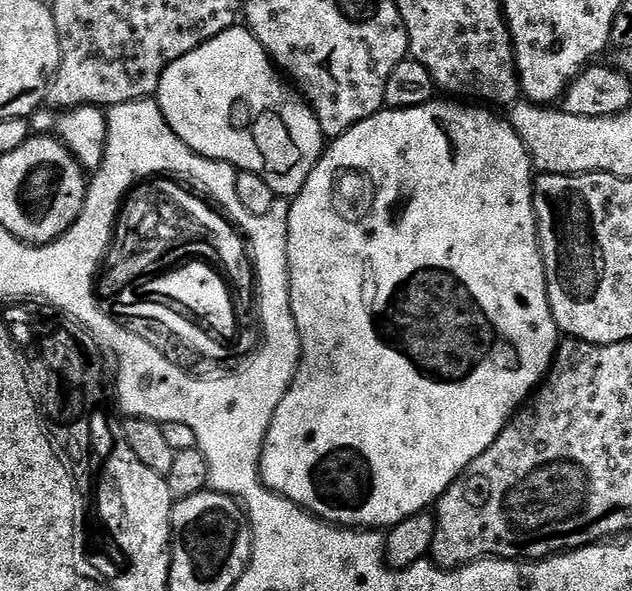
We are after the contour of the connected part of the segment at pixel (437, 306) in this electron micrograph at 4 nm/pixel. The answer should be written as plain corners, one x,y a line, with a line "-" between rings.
433,101
415,107
414,109
402,109
393,111
385,109
376,115
371,115
366,121
354,125
345,135
331,140
324,148
318,165
310,173
306,185
291,200
288,208
288,276
290,277
290,305
294,313
296,328
300,334
300,364
296,375
292,378
288,392
282,397
277,411
270,421
270,429
264,438
264,449
260,454
260,480
264,482
271,491
286,497
292,503
310,512
311,515
326,523
347,527
349,529
391,529
397,527
402,521
406,521
414,513
427,511
440,496
450,489
454,480
460,478
467,472
468,466
475,461
502,433
502,429
508,426
508,420
528,402
536,388
544,382
544,377
552,367
552,361
556,357
558,346
558,328
548,300
548,286
546,285
546,273
544,262
538,250
538,236
536,233
536,214
532,208
532,185
534,182
534,168
532,158
528,155
526,145
514,133
514,129
508,124
507,118
500,119
491,110
480,105
469,105
464,101
448,101
452,103
440,103

